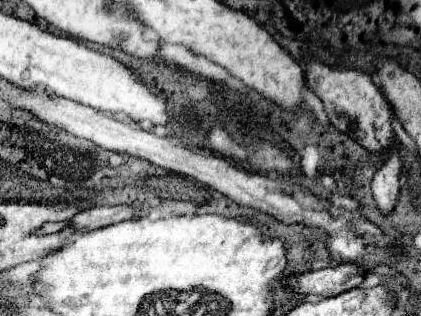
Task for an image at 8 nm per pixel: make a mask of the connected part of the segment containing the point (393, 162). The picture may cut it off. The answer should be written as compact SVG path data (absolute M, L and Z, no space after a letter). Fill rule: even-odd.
M392 148L372 178L372 194L380 212L392 212L394 208L396 196L400 192L400 182L398 182L400 170L402 170L400 154L396 148Z

